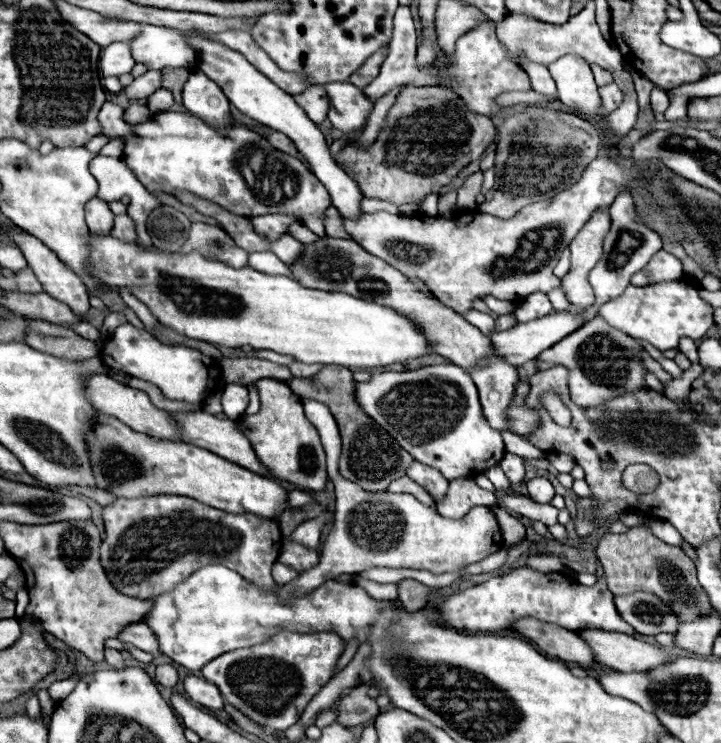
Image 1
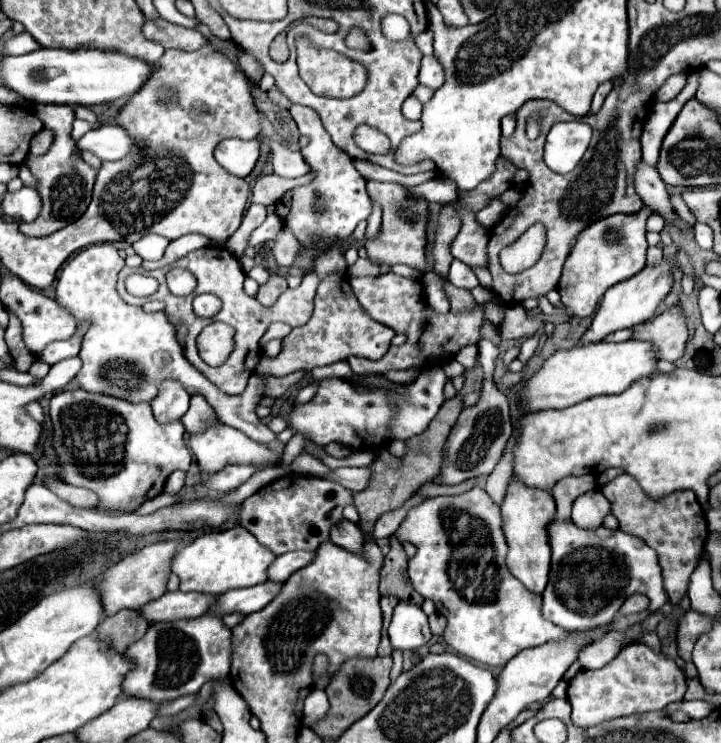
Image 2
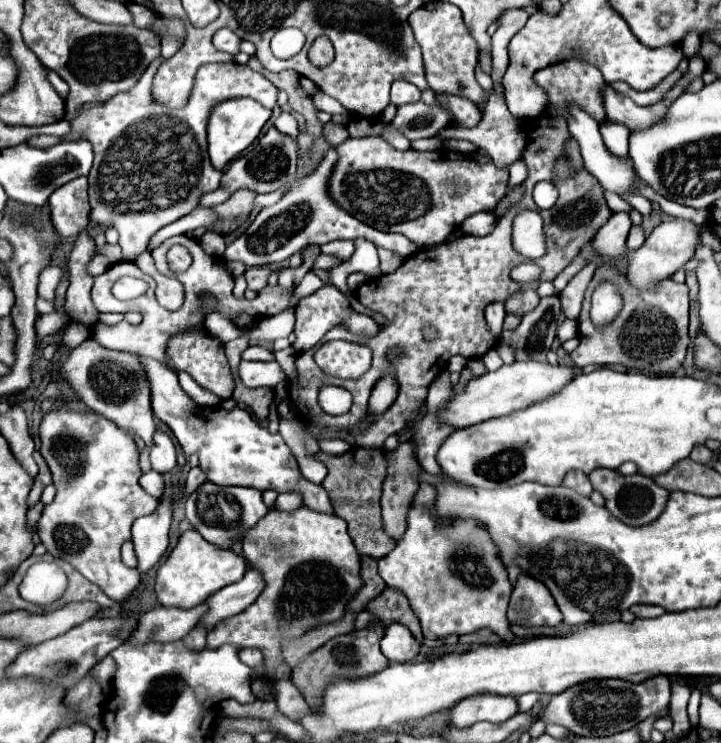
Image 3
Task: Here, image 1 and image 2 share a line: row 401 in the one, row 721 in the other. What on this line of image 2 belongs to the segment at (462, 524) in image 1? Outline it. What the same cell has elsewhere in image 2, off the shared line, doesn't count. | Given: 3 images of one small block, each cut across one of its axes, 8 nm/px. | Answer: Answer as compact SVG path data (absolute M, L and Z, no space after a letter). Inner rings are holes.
M312 690L308 694L308 698L304 700L304 722L306 722L306 726L320 720L326 714L326 710L328 710L328 698L326 698L324 690Z

